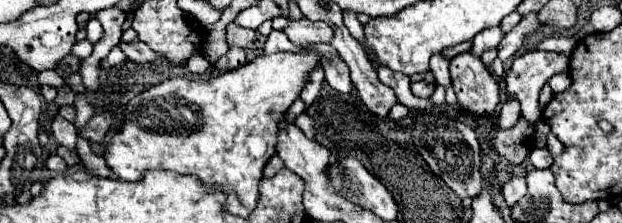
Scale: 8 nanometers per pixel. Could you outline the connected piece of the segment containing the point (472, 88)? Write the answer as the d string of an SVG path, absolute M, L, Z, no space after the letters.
M470 52L458 54L456 58L450 60L450 76L452 76L452 86L458 96L458 106L478 118L488 118L494 114L498 102L500 102L500 90L498 82L492 78L492 74L486 70L480 58L474 58Z

